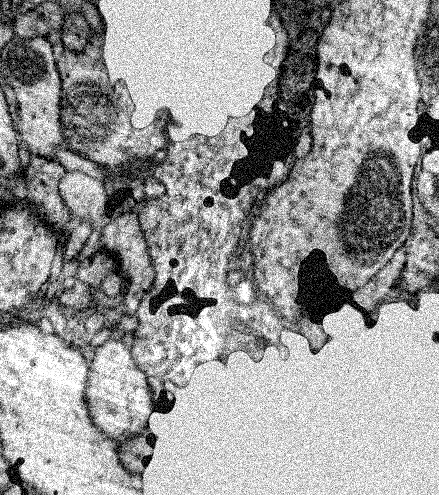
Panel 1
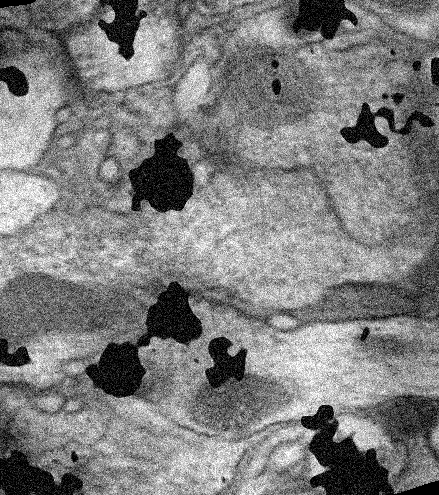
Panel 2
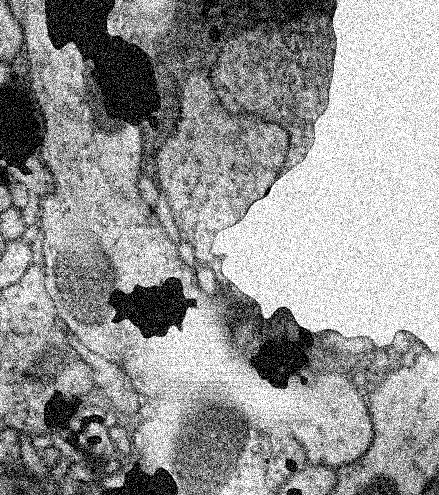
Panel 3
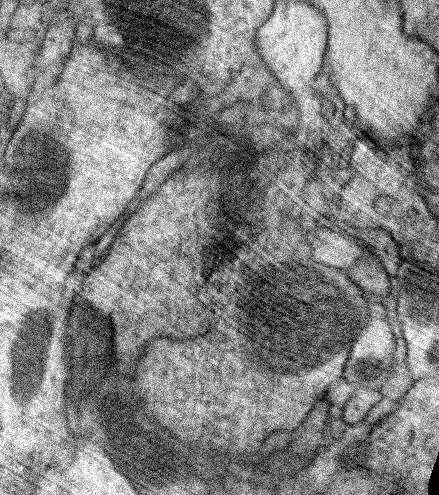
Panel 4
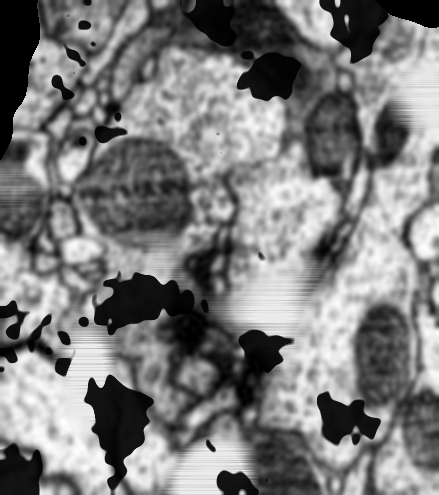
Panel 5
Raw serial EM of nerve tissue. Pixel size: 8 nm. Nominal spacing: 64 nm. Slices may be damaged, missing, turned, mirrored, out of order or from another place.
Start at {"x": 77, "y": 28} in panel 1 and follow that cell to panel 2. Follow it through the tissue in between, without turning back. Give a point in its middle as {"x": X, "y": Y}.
{"x": 366, "y": 55}

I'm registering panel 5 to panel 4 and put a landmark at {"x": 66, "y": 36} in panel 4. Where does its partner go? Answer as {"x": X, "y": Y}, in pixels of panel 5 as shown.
{"x": 349, "y": 482}

